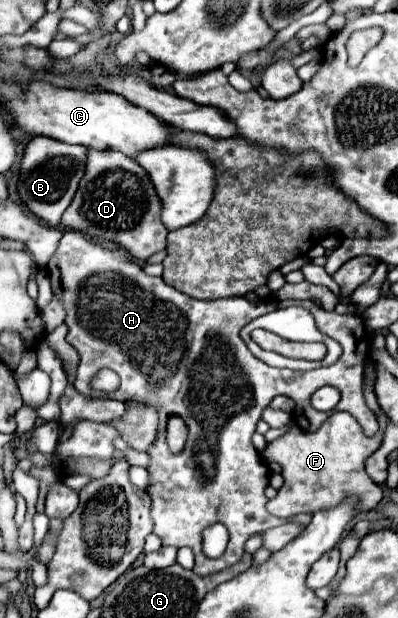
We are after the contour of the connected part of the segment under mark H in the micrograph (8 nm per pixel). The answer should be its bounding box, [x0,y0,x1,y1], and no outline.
[49,230,379,576]

